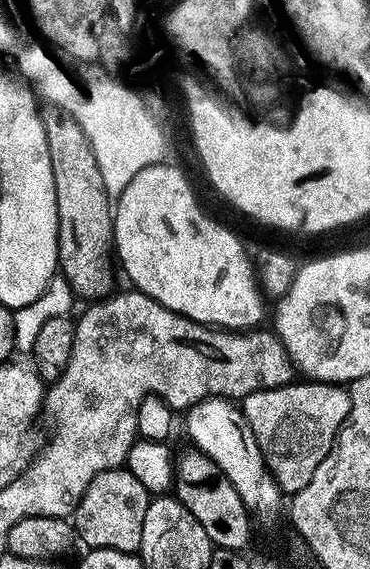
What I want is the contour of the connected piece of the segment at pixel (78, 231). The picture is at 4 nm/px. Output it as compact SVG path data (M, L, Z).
M54 127L51 131L51 154L55 162L55 178L57 179L57 264L59 276L65 279L73 296L85 306L111 306L127 292L125 279L125 263L121 257L121 247L117 241L115 226L115 192L107 186L107 178L103 178L103 170L95 166L95 158L91 158L91 150L85 145L85 139L77 128Z

